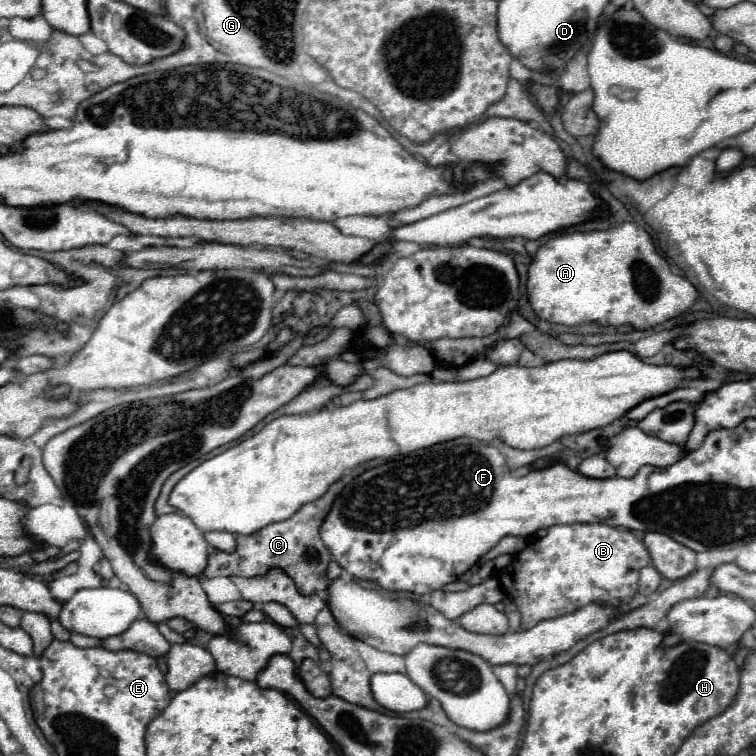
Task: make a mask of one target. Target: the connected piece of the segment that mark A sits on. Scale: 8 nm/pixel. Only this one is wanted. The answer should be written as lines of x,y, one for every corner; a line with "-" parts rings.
629,221
607,231
561,233
541,245
529,265
527,299
537,317
551,323
631,325
645,331
687,311
697,299
697,289
671,273
647,231

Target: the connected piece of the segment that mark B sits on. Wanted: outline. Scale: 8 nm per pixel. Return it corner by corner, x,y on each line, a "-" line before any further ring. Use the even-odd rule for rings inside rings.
573,523
573,525
553,525
547,535
529,543
521,553
517,553
509,567
499,573
499,581
505,593
515,601
521,611
521,629
531,629
539,621
561,617
577,611
589,603
609,603
609,605
629,605
637,593
639,571
651,563
645,545
627,529
615,529
605,523

